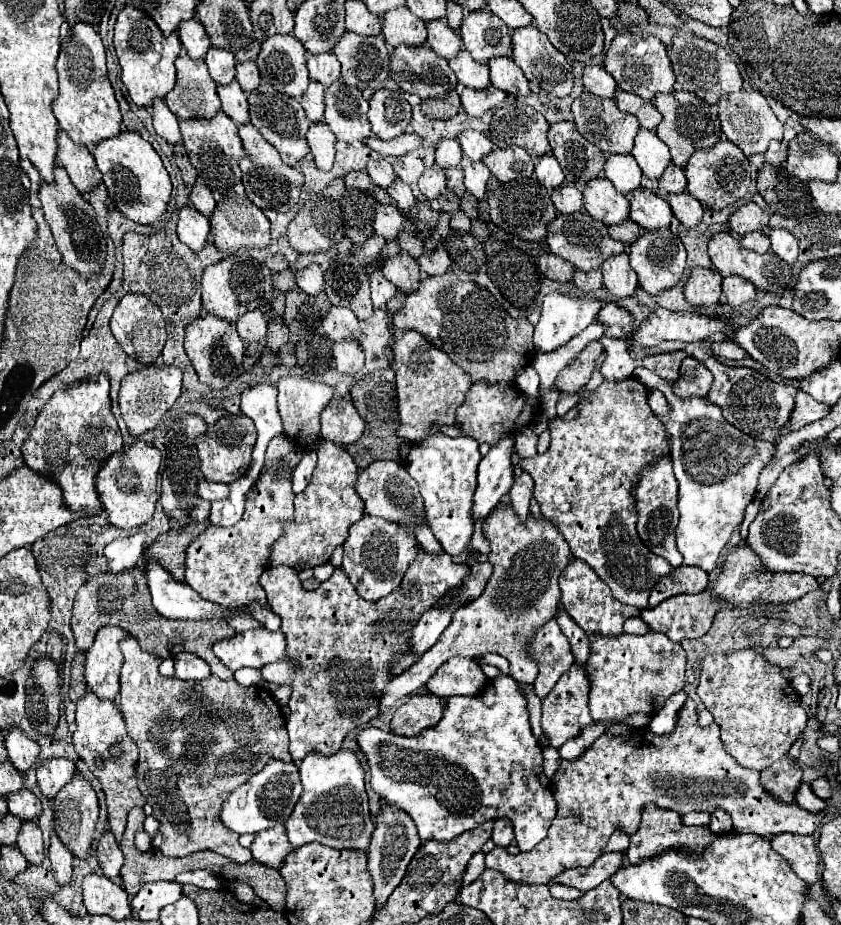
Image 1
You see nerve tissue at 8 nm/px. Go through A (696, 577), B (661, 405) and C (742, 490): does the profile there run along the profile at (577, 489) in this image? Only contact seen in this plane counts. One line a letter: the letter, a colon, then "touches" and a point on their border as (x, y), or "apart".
A: touches (656, 584)
B: touches (649, 406)
C: touches (667, 433)

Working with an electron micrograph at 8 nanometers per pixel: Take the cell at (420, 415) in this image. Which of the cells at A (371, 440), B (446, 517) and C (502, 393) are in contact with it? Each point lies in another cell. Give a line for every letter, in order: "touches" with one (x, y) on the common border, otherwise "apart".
A: touches (398, 411)
B: touches (426, 437)
C: touches (461, 404)

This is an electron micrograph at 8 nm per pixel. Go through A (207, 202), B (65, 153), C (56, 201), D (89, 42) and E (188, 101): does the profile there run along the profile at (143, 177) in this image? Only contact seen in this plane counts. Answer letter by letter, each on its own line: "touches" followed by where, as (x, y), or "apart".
A: apart
B: touches (96, 164)
C: apart
D: touches (107, 138)
E: apart

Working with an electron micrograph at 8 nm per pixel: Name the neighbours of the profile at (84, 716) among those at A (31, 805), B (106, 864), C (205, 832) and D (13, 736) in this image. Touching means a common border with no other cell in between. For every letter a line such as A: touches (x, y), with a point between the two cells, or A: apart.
A: apart
B: touches (114, 836)
C: touches (137, 750)
D: apart

